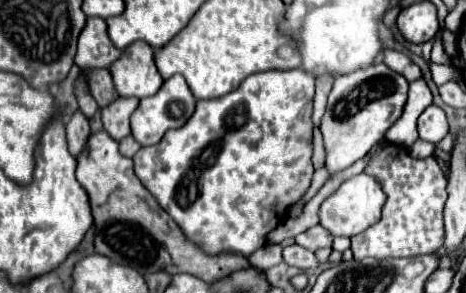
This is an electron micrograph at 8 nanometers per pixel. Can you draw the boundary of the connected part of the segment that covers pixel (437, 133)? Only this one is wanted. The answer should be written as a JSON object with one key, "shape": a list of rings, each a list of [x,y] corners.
{"shape":[[[429,105],[419,121],[417,121],[417,133],[423,141],[431,141],[431,143],[439,143],[449,131],[447,125],[447,117],[443,113],[443,109],[439,109],[437,105]]]}

